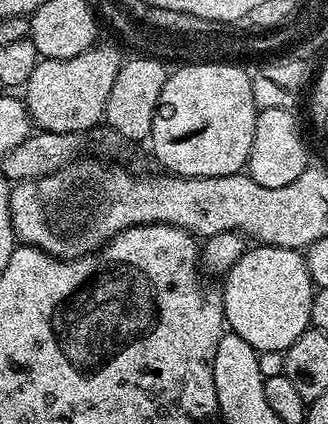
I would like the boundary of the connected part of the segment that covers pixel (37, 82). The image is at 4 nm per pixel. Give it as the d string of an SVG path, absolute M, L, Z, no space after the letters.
M119 47L87 48L74 58L61 60L41 59L34 66L34 74L24 84L22 99L28 107L28 115L37 129L45 132L83 132L91 133L104 120L106 102L110 98L110 89L122 63Z

